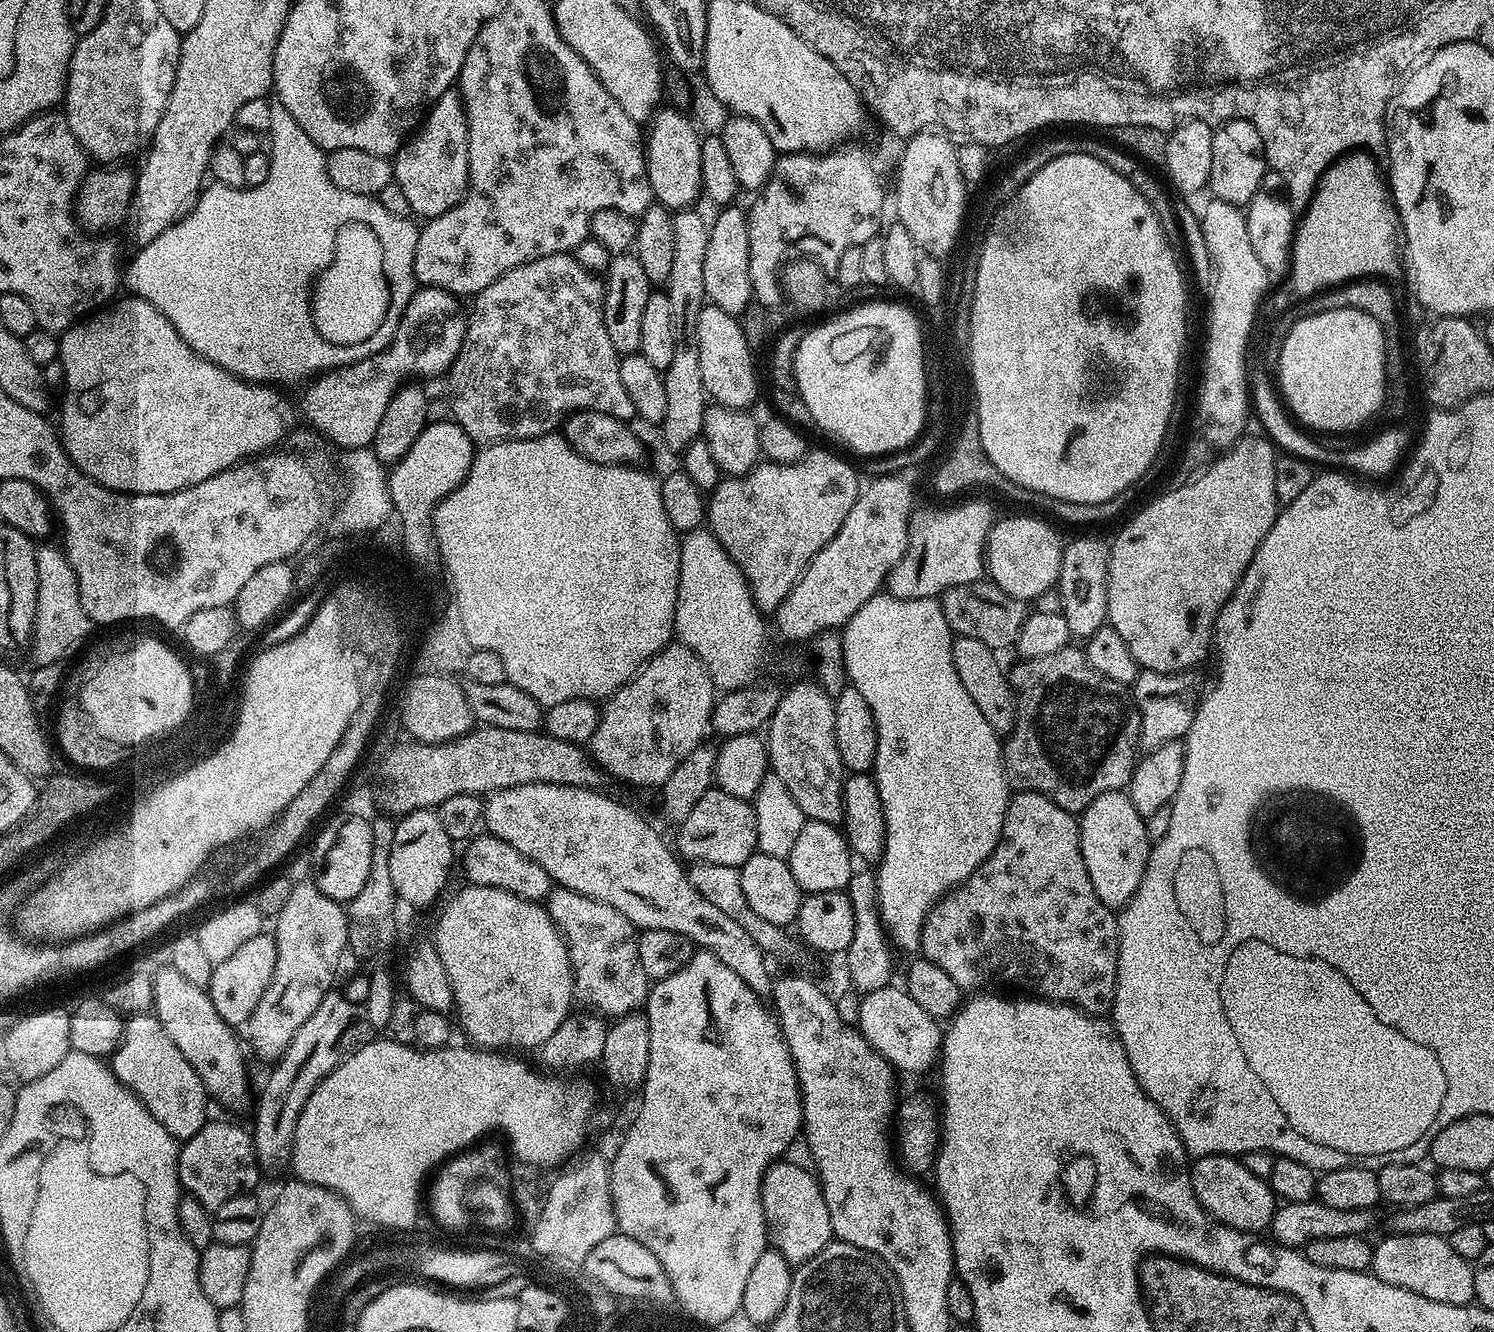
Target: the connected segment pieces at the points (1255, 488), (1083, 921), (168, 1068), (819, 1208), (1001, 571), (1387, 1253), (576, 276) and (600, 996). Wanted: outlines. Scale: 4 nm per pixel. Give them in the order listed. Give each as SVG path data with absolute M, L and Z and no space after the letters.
M1245 435L1236 441L1231 448L1221 451L1208 464L1202 472L1188 483L1173 487L1172 492L1165 496L1160 496L1157 500L1152 500L1120 533L1116 536L1116 541L1111 541L1108 553L1108 618L1107 623L1118 634L1122 634L1122 642L1130 646L1130 654L1134 654L1136 663L1141 669L1150 672L1178 672L1187 673L1188 668L1192 668L1207 652L1210 652L1210 645L1214 640L1216 631L1216 619L1222 610L1222 606L1230 598L1230 594L1238 586L1242 574L1246 574L1246 566L1254 558L1258 546L1262 546L1262 538L1270 530L1270 526L1276 521L1278 515L1278 505L1274 494L1274 466L1278 452L1274 447L1273 441L1265 437L1252 437Z
M1016 792L1008 801L998 846L966 882L953 888L928 911L920 935L923 959L946 970L961 990L984 990L995 980L1040 975L1052 980L1051 999L1071 1004L1090 1016L1107 1017L1116 993L1116 959L1120 945L1118 916L1094 894L1082 862L1077 817L1037 792Z
M132 1014L127 1017L124 1037L110 1057L110 1067L177 1141L185 1142L191 1138L209 1119L210 1097L204 1091L198 1074L194 1074L194 1066L182 1058L182 1050L170 1042L170 1034L162 1030L155 1015Z
M776 1161L764 1172L760 1200L771 1247L782 1253L790 1264L799 1266L824 1249L833 1235L819 1179L809 1169L806 1171L786 1161Z
M1008 516L1005 520L997 519L988 535L986 572L991 583L1006 590L1006 594L1035 602L1038 594L1057 587L1063 557L1062 539L1046 521L1032 516Z
M1388 1234L1385 1240L1372 1249L1371 1273L1390 1286L1398 1286L1402 1290L1410 1290L1414 1294L1422 1294L1422 1298L1430 1298L1434 1302L1446 1302L1454 1306L1471 1305L1476 1299L1474 1294L1474 1274L1472 1264L1462 1258L1462 1254L1454 1251L1447 1238L1434 1234Z
M559 252L538 258L534 262L526 262L490 282L486 290L477 292L470 304L470 311L467 313L468 329L464 335L462 346L454 358L452 367L446 373L448 379L448 404L452 407L451 419L466 430L468 437L472 439L473 445L487 446L497 443L505 438L515 438L518 440L534 440L541 436L546 436L557 431L558 425L565 418L574 412L582 410L594 410L607 416L613 416L619 420L631 421L636 416L634 402L630 402L630 394L626 394L626 389L622 386L622 374L620 373L620 356L610 342L610 337L606 332L606 322L604 321L604 296L605 285L599 275L587 272L575 258L575 255Z
M553 887L546 907L563 936L572 963L572 987L585 1009L605 1018L624 1016L645 1007L650 981L638 958L638 929L614 906L578 894L569 888Z

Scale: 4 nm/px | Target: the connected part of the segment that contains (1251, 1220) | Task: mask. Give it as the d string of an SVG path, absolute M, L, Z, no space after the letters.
M1201 1156L1190 1164L1192 1189L1201 1208L1212 1219L1239 1232L1260 1234L1271 1229L1278 1207L1278 1197L1268 1180L1246 1170L1243 1159L1235 1156Z

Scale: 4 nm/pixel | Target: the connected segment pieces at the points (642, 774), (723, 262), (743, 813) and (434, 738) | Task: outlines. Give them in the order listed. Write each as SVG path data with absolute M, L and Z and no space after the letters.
M667 644L657 656L643 665L628 683L607 697L603 705L598 726L588 743L589 753L601 771L609 777L633 784L636 788L652 788L664 784L678 762L686 758L705 739L712 719L714 689L712 679L704 663L684 644Z
M724 206L719 209L716 221L711 221L706 246L704 295L707 303L726 310L726 314L740 318L753 303L752 279L750 278L750 230L748 214L742 207Z
M715 786L702 794L698 802L694 802L694 810L686 814L677 832L680 833L676 836L676 844L674 840L675 851L688 862L739 869L758 851L755 807L749 801L734 798L734 794L726 794Z
M426 675L416 676L409 682L400 704L400 720L412 735L409 737L422 744L441 744L471 732L474 721L461 681L451 675Z

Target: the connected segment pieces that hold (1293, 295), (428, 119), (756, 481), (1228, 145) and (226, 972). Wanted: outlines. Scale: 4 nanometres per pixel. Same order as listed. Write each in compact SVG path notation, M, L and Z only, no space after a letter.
M1353 150L1345 152L1320 175L1312 201L1304 209L1296 226L1296 235L1292 241L1292 266L1286 273L1285 284L1267 297L1267 307L1269 304L1273 313L1285 312L1290 305L1305 300L1307 296L1327 292L1329 288L1339 288L1351 280L1379 278L1393 282L1399 278L1400 264L1402 268L1402 244L1398 239L1400 217L1396 215L1396 204L1392 200L1392 189L1388 187L1385 173L1381 165L1379 168L1376 164L1379 164L1377 157L1371 152Z
M459 91L439 96L419 127L401 144L394 157L394 184L400 187L409 210L423 218L446 214L460 203L468 190L468 123Z
M809 451L796 464L773 464L761 462L745 476L729 476L721 479L706 500L706 524L722 542L726 554L742 570L752 591L752 600L761 613L775 613L786 594L800 581L806 566L838 534L850 506L854 506L862 491L856 472L840 456L832 452Z
M1226 120L1212 133L1214 151L1210 157L1210 178L1207 191L1215 199L1246 206L1261 191L1266 173L1264 143L1249 120Z
M262 930L254 938L249 938L243 946L238 946L230 958L222 958L222 962L214 965L206 991L214 1002L214 1010L222 1014L227 1024L247 1025L262 994L266 994L266 986L270 986L270 978L274 978L274 962L278 962L275 935L268 933L267 936L267 931Z

